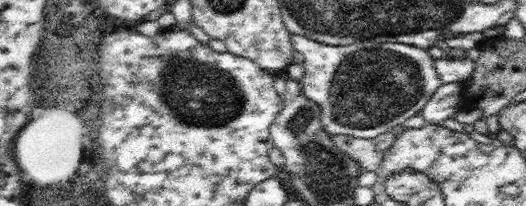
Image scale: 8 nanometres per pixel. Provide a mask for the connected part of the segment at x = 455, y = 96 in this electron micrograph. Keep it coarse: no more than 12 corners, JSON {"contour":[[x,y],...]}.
{"contour":[[442,83],[420,111],[432,125],[456,117],[464,85]]}

